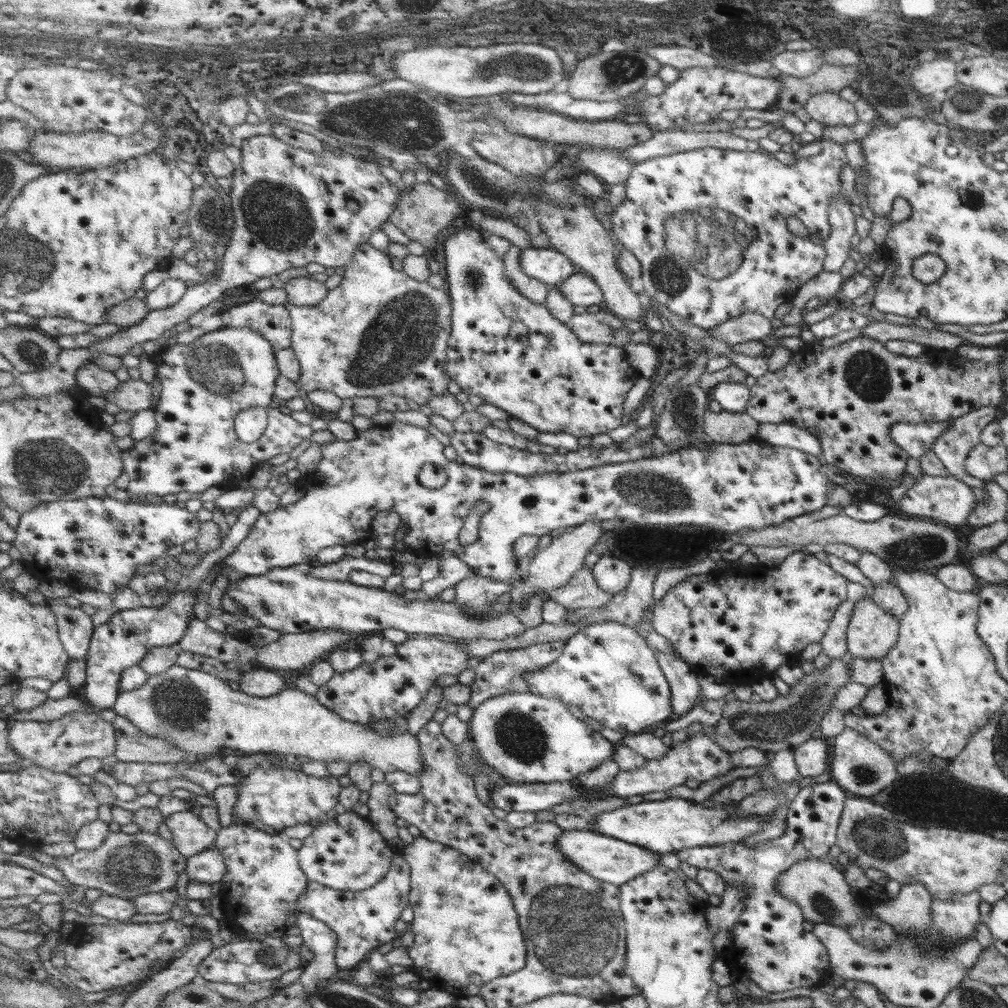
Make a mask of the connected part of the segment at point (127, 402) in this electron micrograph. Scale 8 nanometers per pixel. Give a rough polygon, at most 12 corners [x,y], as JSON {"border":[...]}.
{"border":[[128,379],[114,392],[122,411],[152,407],[152,388]]}

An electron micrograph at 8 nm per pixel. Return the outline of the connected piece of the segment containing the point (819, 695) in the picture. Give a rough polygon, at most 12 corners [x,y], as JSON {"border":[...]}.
{"border":[[846,661],[772,701],[724,697],[709,735],[725,752],[807,742],[850,682]]}

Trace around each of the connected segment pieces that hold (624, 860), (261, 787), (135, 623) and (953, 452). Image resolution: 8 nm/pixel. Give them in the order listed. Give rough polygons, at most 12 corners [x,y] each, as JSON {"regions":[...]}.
{"regions":[[[594,830],[560,836],[563,852],[623,885],[662,865],[662,853]],[[265,766],[237,780],[236,816],[276,830],[334,814],[338,776]],[[198,590],[158,608],[119,610],[95,628],[88,699],[119,700],[126,669],[156,647],[179,646]],[[982,406],[950,419],[932,444],[948,474],[972,488],[986,483],[965,469],[982,429],[996,417]]]}

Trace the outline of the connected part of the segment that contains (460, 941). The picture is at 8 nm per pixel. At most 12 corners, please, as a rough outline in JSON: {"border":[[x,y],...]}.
{"border":[[420,836],[409,949],[424,985],[482,994],[529,948],[508,887]]}

